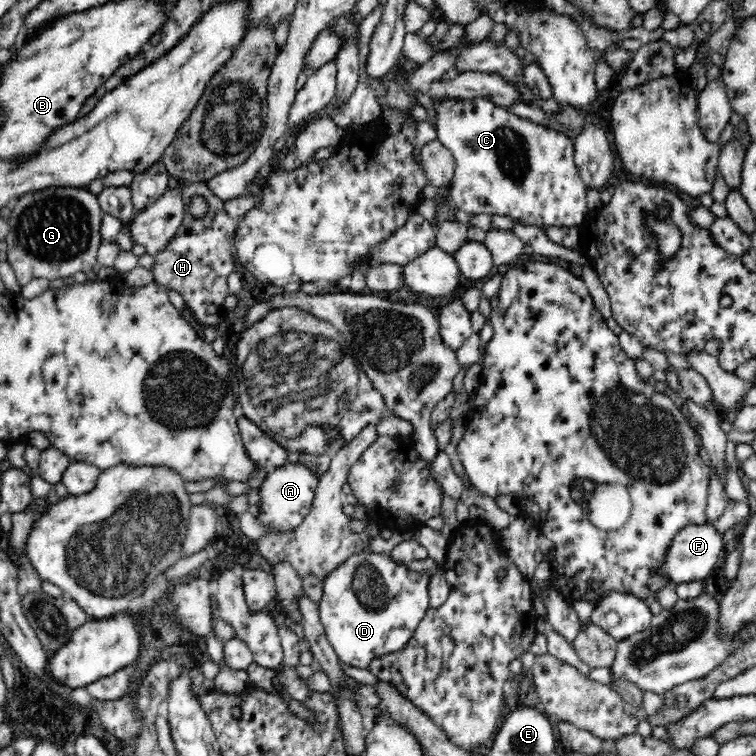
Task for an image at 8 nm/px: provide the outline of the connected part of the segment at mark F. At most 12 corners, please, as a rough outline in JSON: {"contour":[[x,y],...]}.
{"contour":[[711,523],[674,538],[662,573],[671,584],[705,580],[724,548]]}

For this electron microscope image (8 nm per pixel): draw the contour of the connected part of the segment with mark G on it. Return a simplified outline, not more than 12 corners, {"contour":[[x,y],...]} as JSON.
{"contour":[[88,186],[11,205],[7,261],[20,286],[97,262],[104,212]]}

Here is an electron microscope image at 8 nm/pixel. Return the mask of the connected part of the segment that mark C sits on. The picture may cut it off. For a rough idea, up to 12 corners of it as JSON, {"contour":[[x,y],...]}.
{"contour":[[434,97],[453,205],[578,227],[562,131],[486,98]]}

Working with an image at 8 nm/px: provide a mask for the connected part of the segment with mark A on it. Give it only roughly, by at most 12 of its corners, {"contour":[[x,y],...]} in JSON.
{"contour":[[304,464],[270,469],[256,523],[291,533],[311,512],[319,478]]}

